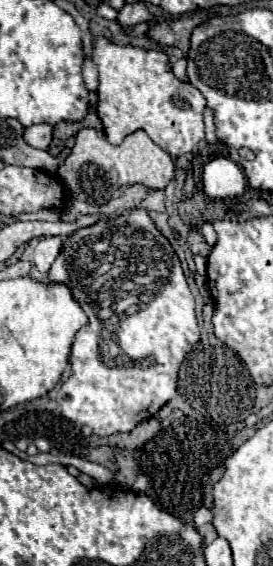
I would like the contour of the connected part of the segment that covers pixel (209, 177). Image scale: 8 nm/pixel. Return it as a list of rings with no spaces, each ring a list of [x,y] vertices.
[[[216,157],[204,165],[202,171],[204,195],[210,199],[234,201],[246,191],[246,179],[238,177],[234,181],[234,161],[226,157]]]

